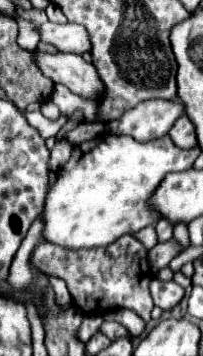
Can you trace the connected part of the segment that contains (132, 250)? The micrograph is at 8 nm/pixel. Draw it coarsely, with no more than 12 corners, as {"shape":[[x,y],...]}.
{"shape":[[132,235],[98,249],[42,241],[32,265],[62,277],[84,313],[150,321],[148,251]]}

